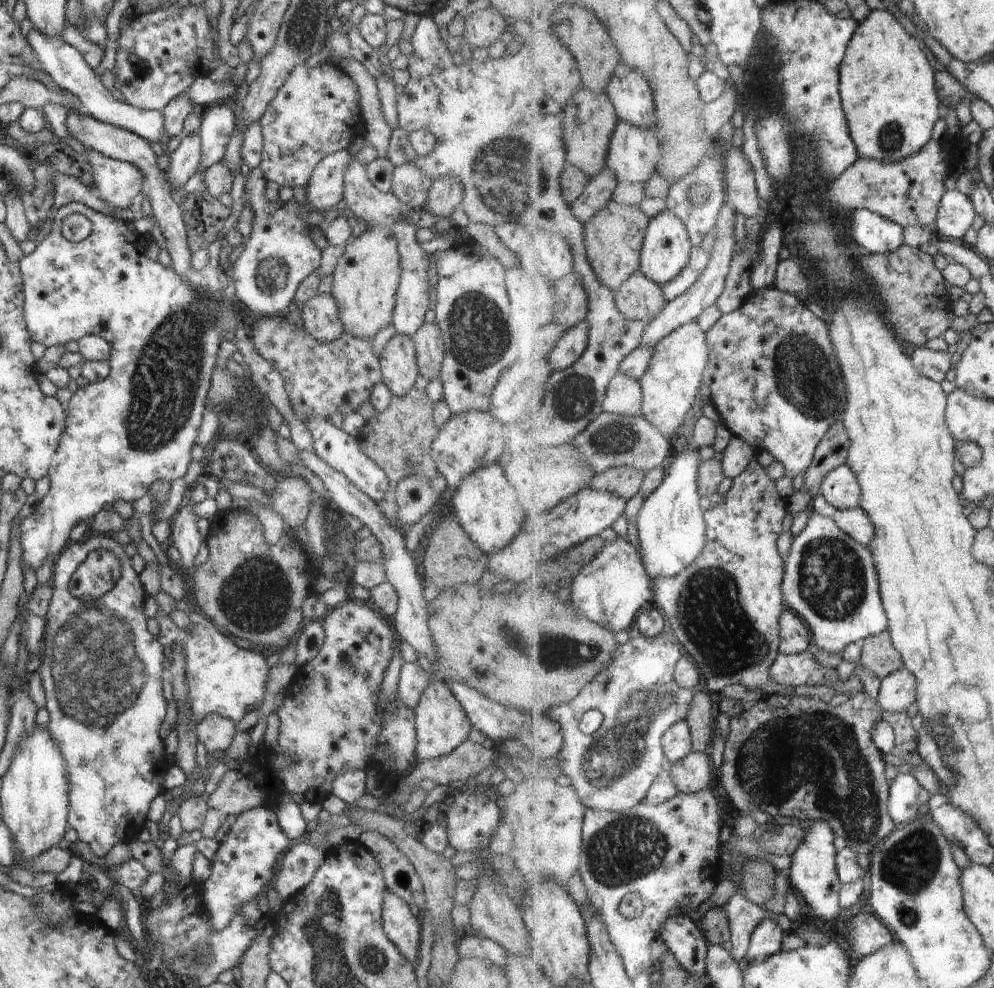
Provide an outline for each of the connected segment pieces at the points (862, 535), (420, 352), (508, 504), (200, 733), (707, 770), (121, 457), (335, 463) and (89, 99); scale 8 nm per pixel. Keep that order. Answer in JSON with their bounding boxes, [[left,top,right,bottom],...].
[[833,506,878,546],[411,322,444,381],[452,462,524,557],[195,714,236,761],[671,752,712,793],[17,201,238,571],[303,418,388,502],[26,28,170,145]]

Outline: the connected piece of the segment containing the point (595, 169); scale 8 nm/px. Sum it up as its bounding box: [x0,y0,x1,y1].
[564,90,619,178]

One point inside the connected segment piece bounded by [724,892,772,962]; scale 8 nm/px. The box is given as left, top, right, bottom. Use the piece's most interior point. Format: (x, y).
(745, 915)

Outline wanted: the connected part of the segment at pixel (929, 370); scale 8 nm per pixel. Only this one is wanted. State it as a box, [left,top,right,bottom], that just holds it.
[912,347,956,382]

